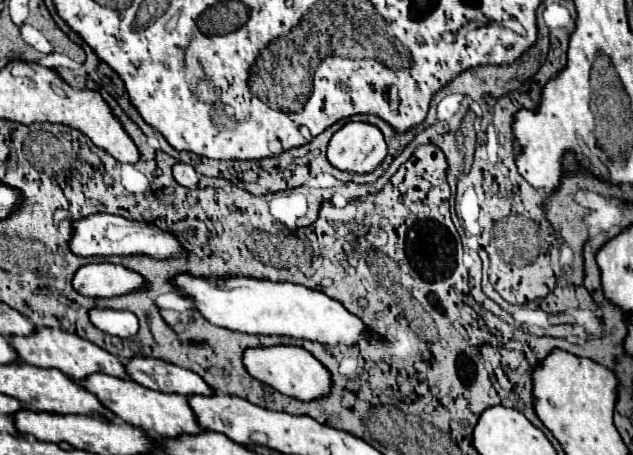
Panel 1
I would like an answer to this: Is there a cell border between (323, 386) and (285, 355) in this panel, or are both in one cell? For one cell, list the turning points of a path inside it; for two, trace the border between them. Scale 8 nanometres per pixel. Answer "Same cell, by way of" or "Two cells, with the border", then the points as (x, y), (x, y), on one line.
Same cell, by way of (303, 375)

